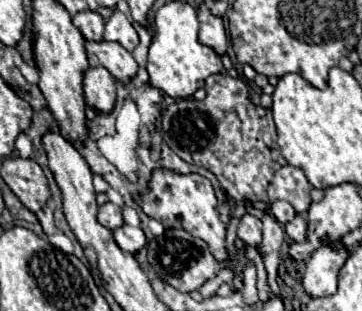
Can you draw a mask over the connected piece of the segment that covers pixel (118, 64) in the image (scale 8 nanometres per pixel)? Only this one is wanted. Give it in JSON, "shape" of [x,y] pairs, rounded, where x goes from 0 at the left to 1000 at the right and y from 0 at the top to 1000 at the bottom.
{"shape":[[[243,132],[238,170],[249,215],[293,215],[320,260],[359,260],[365,248],[376,248],[381,203],[337,145],[304,132]]]}

